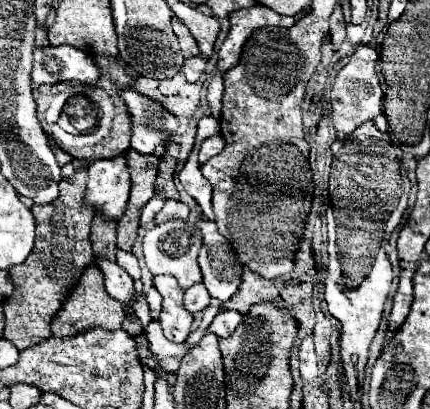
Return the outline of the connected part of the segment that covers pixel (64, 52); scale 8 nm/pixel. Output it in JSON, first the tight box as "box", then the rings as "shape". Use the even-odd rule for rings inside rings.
{"box":[34,45,100,85],"shape":[[[72,45],[60,47],[40,47],[34,49],[34,85],[56,85],[62,81],[80,81],[84,85],[96,85],[100,79],[100,69],[96,61]]]}

